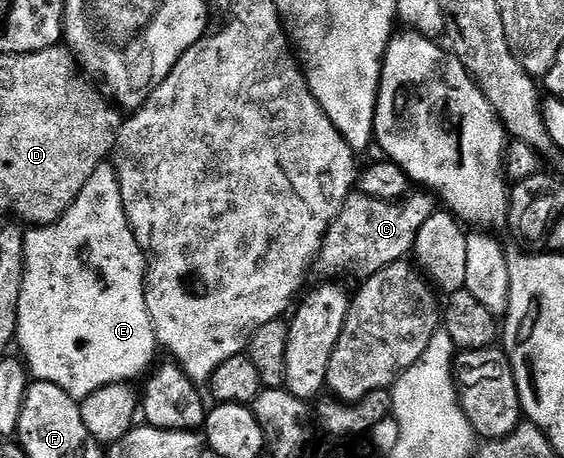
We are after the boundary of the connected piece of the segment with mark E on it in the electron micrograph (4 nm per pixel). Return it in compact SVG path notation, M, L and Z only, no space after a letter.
M105 162L102 164L93 174L93 178L89 178L89 182L85 182L81 194L75 199L73 206L64 216L60 216L58 220L52 223L35 226L32 232L28 231L26 233L25 239L27 242L27 267L23 274L23 289L21 290L21 298L19 299L17 348L19 344L20 350L23 351L21 353L22 359L25 361L30 375L35 380L53 382L57 386L61 386L69 395L80 402L89 394L93 394L110 384L127 384L128 382L135 382L131 380L137 379L139 375L142 377L152 367L151 359L155 356L155 348L157 349L155 324L151 321L149 306L147 305L149 256L144 252L141 245L139 245L139 240L135 237L135 232L131 229L129 218L125 214L125 202L121 198L118 171L110 163Z

